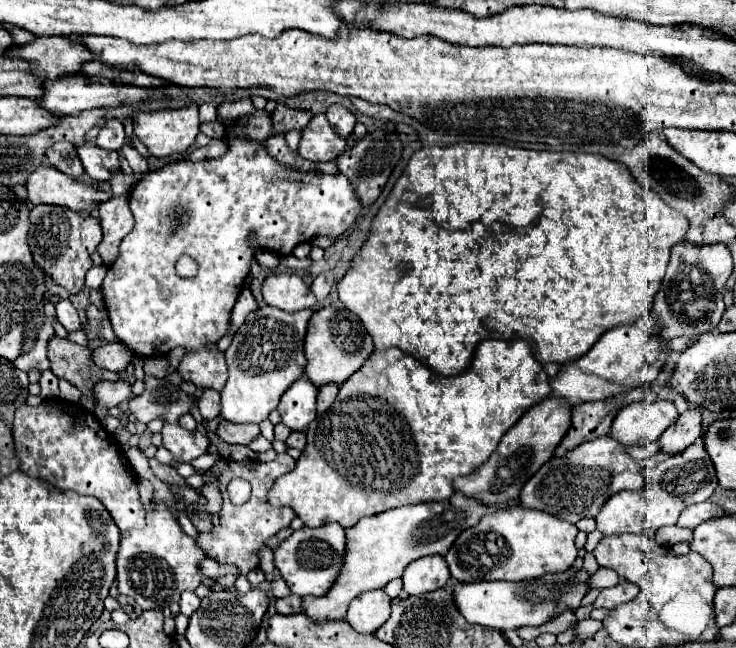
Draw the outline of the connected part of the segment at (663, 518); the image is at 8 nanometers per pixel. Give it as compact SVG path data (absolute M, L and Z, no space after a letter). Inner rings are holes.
M698 439L694 445L690 445L688 449L684 449L680 455L672 455L666 461L662 461L658 467L646 469L646 487L640 491L622 491L620 495L612 495L612 499L608 503L604 503L604 507L600 509L600 515L596 515L596 527L602 535L622 535L622 533L642 533L650 539L656 537L656 531L664 525L674 525L678 521L678 515L692 503L696 501L706 501L714 489L718 487L718 479L716 479L716 471L712 467L710 455L704 449L702 439Z

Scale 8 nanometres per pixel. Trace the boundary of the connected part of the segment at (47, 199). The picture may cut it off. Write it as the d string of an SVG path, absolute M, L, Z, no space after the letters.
M40 165L36 167L36 171L30 173L26 177L26 191L28 199L34 205L64 205L74 211L92 211L96 203L106 201L110 197L104 191L96 191L88 183L82 183L78 179L64 175L62 171L56 171L56 167L52 165Z

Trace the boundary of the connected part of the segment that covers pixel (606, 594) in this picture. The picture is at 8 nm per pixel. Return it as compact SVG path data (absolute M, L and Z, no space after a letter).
M620 581L616 587L610 589L602 589L598 599L594 601L594 607L602 607L602 609L614 609L622 603L632 601L638 595L638 587L628 583L628 581Z

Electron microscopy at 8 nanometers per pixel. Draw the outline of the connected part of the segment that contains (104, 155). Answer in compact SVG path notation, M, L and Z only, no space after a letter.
M84 141L76 149L78 149L78 157L80 157L86 173L96 181L108 181L112 171L116 171L120 167L118 153L106 151L102 147L98 147L94 141Z

